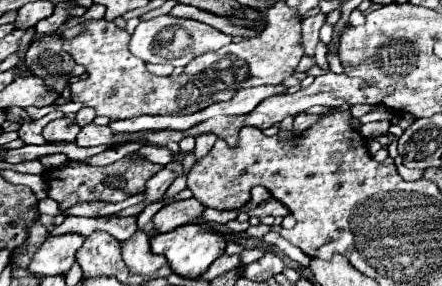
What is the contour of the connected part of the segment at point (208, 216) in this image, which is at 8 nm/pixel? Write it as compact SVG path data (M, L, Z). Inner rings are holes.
M205 209L201 221L205 221L205 223L229 223L229 221L237 219L239 213L240 210L217 211L217 209Z

